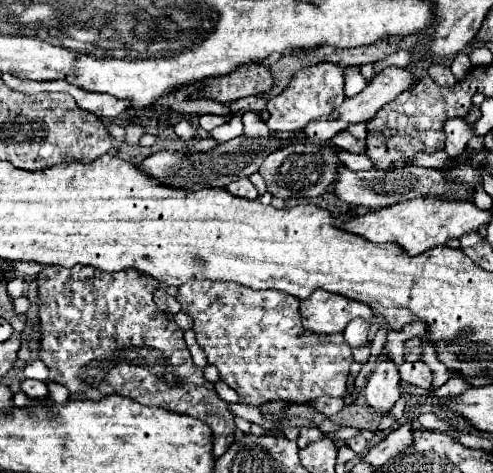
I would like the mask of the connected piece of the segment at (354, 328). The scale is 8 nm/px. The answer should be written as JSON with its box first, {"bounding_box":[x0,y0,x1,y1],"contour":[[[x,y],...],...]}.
{"bounding_box":[343,319,371,347],"contour":[[[353,319],[353,321],[345,327],[343,337],[345,337],[345,341],[347,341],[351,347],[365,347],[369,327],[371,327],[371,323],[365,323],[363,319]]]}

